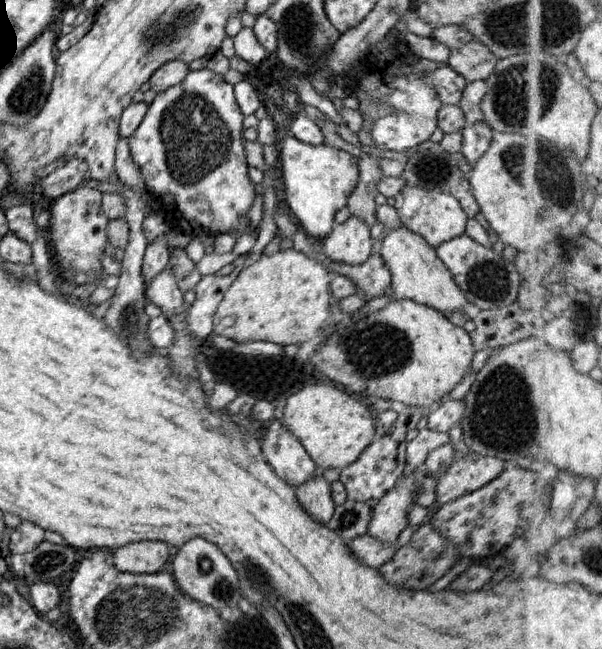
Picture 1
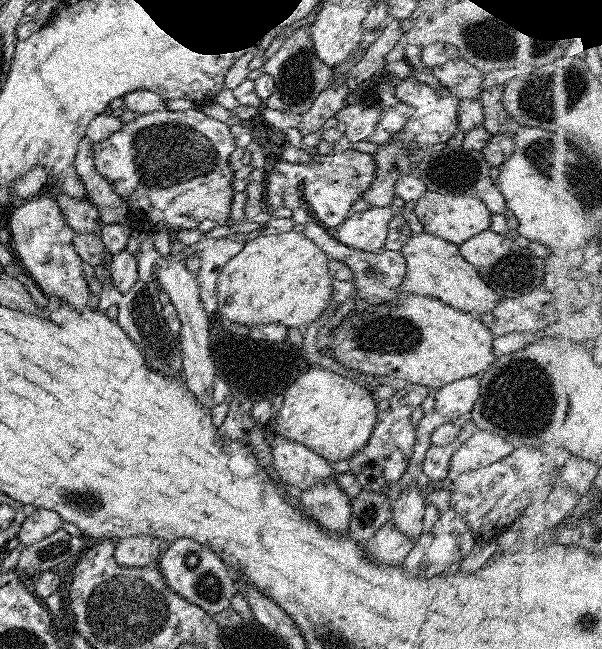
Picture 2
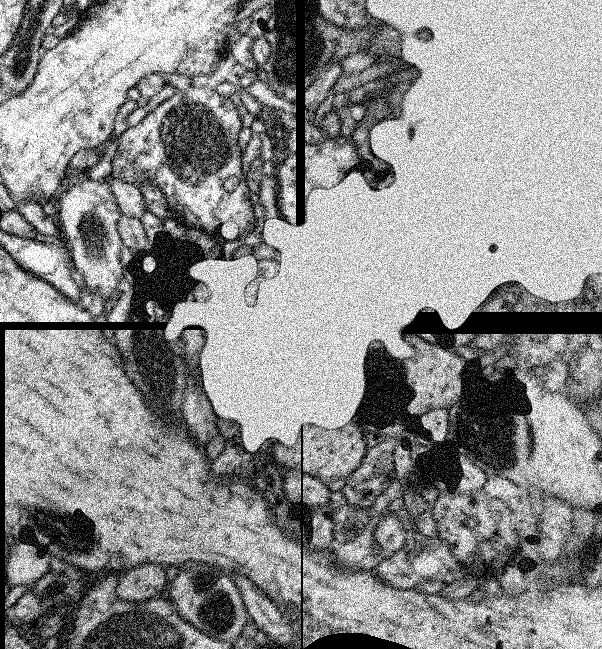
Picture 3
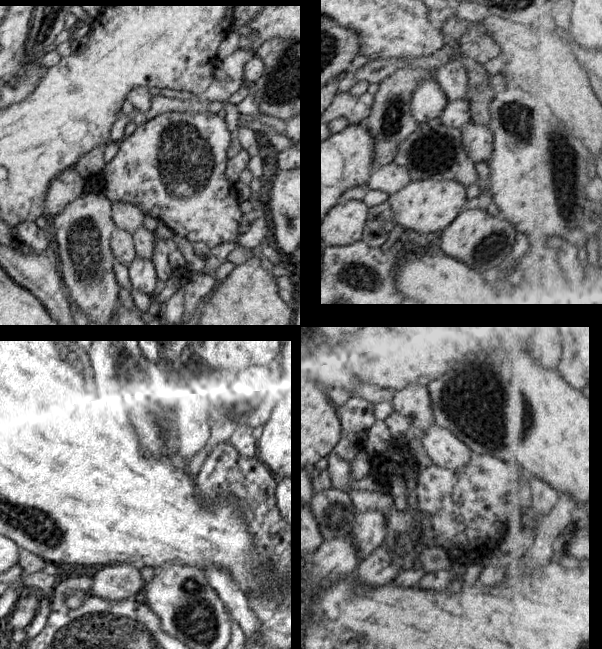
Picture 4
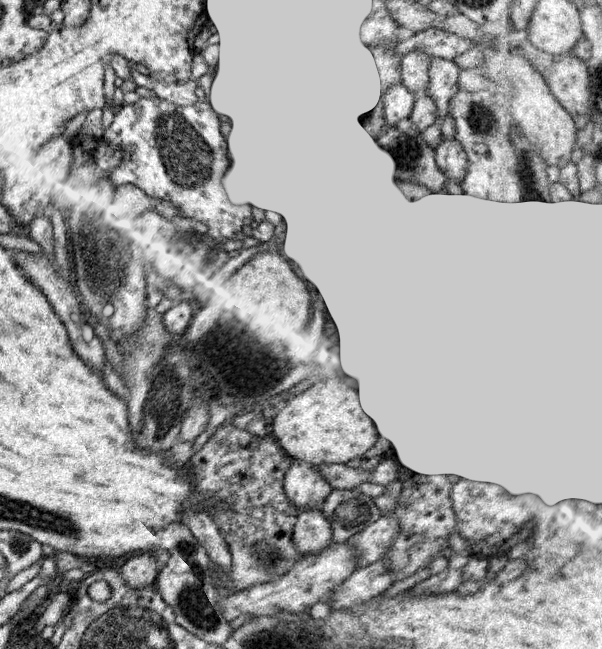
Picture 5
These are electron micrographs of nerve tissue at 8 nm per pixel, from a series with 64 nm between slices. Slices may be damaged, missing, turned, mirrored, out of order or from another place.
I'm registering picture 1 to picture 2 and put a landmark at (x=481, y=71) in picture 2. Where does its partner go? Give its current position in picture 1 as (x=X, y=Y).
(x=494, y=55)

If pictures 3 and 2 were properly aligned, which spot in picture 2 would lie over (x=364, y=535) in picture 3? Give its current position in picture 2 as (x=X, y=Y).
(x=382, y=531)

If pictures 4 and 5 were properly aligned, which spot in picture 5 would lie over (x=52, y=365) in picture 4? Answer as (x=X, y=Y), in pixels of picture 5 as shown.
(x=70, y=355)

